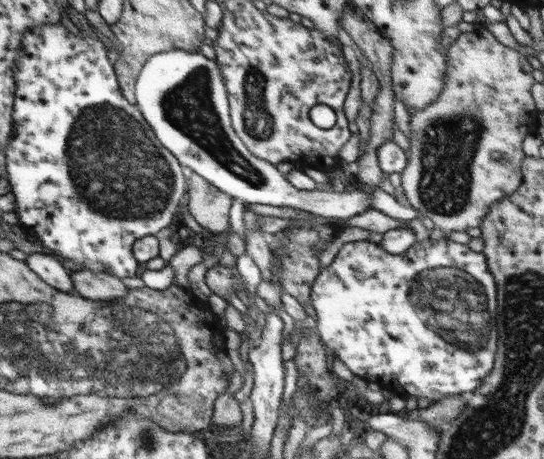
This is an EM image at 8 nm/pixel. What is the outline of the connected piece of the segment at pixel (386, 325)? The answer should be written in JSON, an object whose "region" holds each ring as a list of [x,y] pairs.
{"region":[[[447,237],[415,241],[406,253],[400,255],[388,254],[383,246],[371,240],[347,242],[343,248],[340,248],[328,270],[322,270],[316,277],[310,297],[315,307],[315,314],[318,316],[316,328],[330,355],[335,354],[355,375],[369,382],[371,386],[383,387],[390,390],[392,394],[427,398],[430,404],[445,397],[456,397],[456,395],[468,397],[481,385],[494,366],[499,341],[496,332],[497,284],[492,274],[488,272],[487,256],[474,252],[467,245],[451,241]]]}

